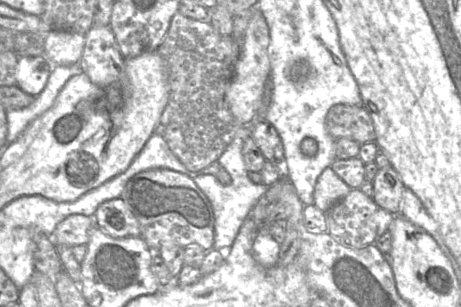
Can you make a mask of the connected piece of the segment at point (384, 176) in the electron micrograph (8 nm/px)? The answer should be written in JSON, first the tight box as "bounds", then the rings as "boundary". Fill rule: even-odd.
{"bounds":[372,166,405,215],"boundary":[[[392,166],[380,168],[372,183],[372,198],[376,205],[393,215],[401,215],[400,202],[405,185],[398,172]]]}

